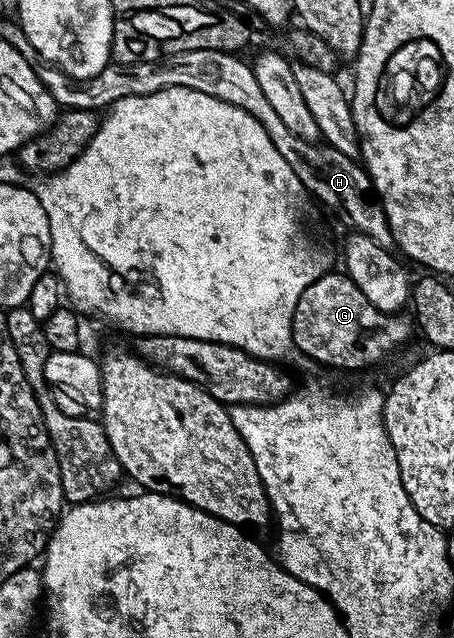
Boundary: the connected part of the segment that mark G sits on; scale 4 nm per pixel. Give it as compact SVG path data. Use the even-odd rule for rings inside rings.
M326 272L319 280L315 280L307 288L307 292L303 292L303 296L299 296L299 304L295 304L295 316L293 317L293 344L294 347L299 351L302 350L307 357L313 362L322 362L325 366L342 366L345 370L361 370L364 366L373 366L376 362L381 362L384 360L388 354L393 354L405 341L409 338L409 324L411 328L411 322L404 313L398 312L396 314L388 314L383 312L379 308L375 308L367 300L367 296L363 296L363 292L359 292L359 288L350 280L349 275L344 272L338 272L338 274L333 274L334 272Z

